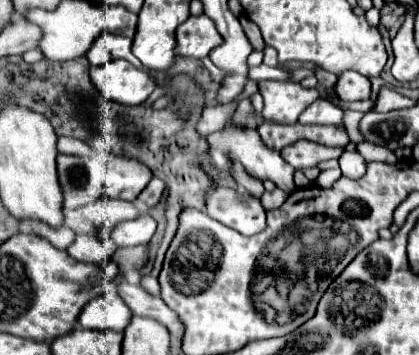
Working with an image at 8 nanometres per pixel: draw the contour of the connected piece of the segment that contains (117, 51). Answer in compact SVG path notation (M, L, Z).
M102 32L98 36L98 40L88 50L86 58L94 66L106 64L108 60L116 60L116 58L124 58L124 60L132 62L134 66L140 66L140 62L132 54L132 40L118 36L118 34L110 34L110 32Z

